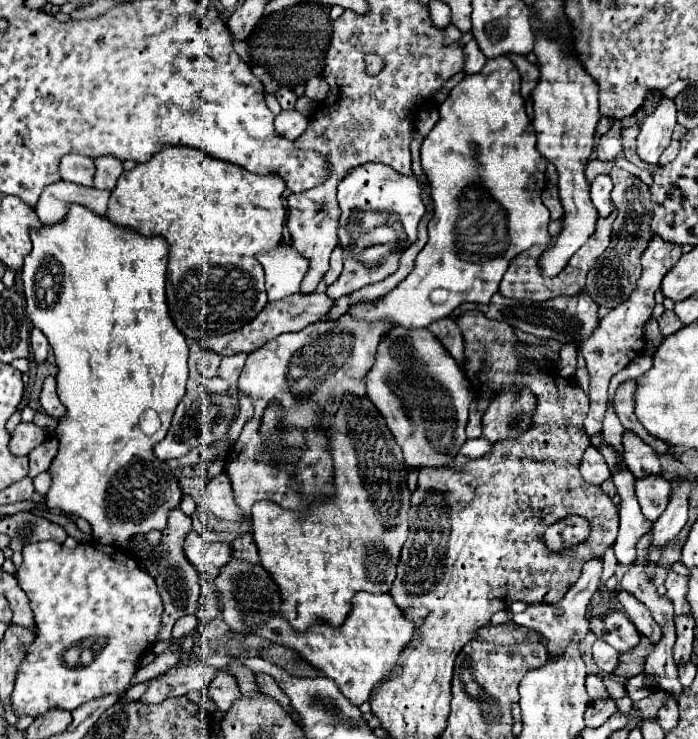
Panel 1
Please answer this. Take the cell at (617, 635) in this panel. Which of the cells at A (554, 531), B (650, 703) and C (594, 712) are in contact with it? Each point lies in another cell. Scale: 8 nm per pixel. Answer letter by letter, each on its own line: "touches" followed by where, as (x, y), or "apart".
A: apart
B: apart
C: apart

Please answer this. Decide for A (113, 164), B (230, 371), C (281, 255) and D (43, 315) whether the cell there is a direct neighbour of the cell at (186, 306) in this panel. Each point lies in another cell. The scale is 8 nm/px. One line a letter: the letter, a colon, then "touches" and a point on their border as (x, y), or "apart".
A: touches (117, 181)
B: apart
C: touches (263, 269)
D: touches (166, 269)

